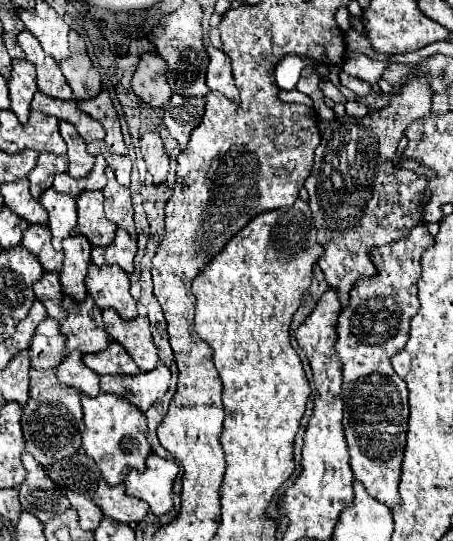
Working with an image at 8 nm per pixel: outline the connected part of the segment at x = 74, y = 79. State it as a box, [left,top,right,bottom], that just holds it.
[60,30,102,102]

